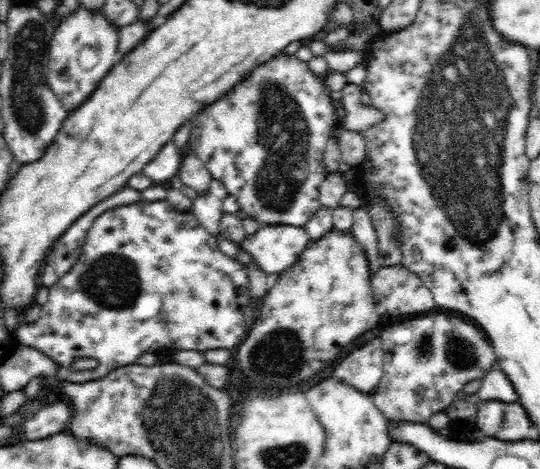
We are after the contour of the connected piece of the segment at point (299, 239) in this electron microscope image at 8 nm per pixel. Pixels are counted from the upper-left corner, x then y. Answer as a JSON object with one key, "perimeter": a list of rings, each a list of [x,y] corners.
{"perimeter":[[[265,224],[245,236],[238,247],[251,253],[265,273],[279,275],[297,261],[310,240],[304,226]]]}

